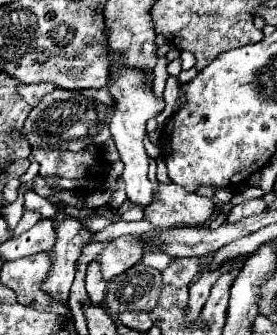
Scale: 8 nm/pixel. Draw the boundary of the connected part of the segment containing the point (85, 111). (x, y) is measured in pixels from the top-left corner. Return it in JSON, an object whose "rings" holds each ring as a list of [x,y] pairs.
{"rings":[[[109,85],[103,89],[55,89],[45,95],[37,107],[31,109],[21,133],[31,147],[41,149],[61,149],[61,151],[81,151],[89,145],[103,147],[109,139],[109,119],[113,117],[113,97],[109,95]]]}

